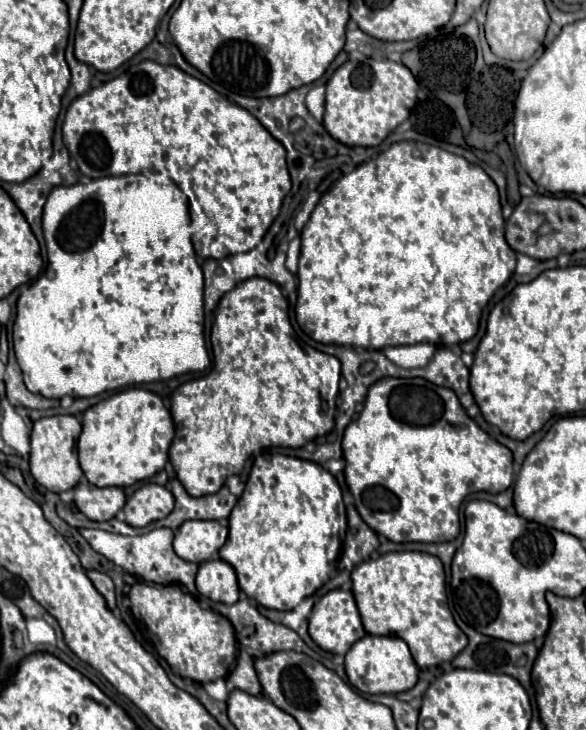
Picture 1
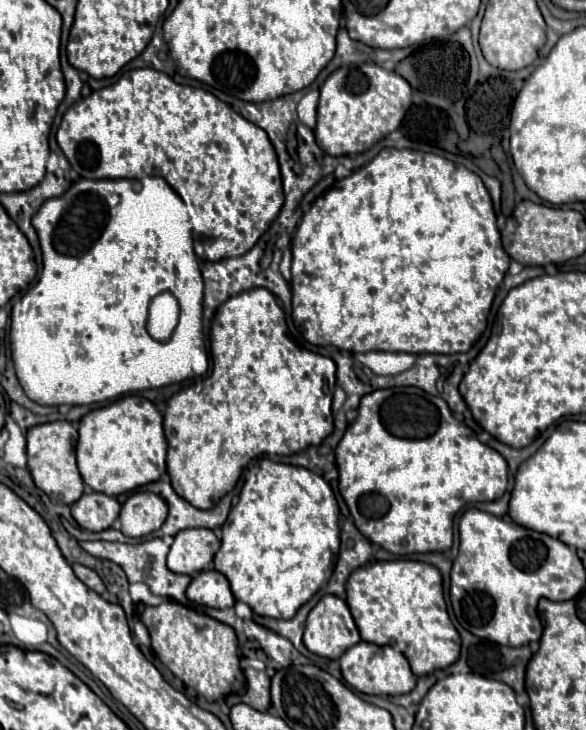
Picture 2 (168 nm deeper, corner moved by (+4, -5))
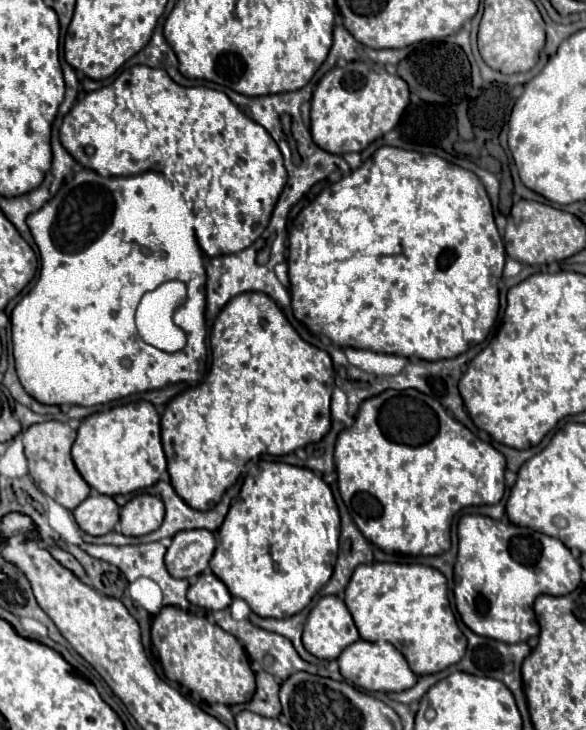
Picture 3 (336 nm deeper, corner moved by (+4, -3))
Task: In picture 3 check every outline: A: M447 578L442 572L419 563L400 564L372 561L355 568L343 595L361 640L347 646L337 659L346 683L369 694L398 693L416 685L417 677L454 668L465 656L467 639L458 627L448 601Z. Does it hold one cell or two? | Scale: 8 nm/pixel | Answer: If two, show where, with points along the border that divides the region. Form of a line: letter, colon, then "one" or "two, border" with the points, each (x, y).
A: two, border (361, 639), (388, 641), (400, 652), (417, 676)

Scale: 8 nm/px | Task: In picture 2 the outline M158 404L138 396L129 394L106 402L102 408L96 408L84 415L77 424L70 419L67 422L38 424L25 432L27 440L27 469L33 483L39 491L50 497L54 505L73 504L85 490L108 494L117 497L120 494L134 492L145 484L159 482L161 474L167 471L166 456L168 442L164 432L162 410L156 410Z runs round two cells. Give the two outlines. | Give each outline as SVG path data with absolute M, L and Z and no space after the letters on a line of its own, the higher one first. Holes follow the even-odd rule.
M129 394L106 402L102 408L96 408L84 415L76 427L79 432L75 454L77 466L85 487L94 492L117 497L120 494L134 492L145 484L159 482L161 474L167 471L166 456L168 442L164 432L162 410L156 410L158 404L138 396Z
M70 419L67 422L38 424L25 432L27 440L27 469L30 471L33 483L39 491L50 497L54 505L73 504L87 490L77 466L75 454L79 432L76 424Z

